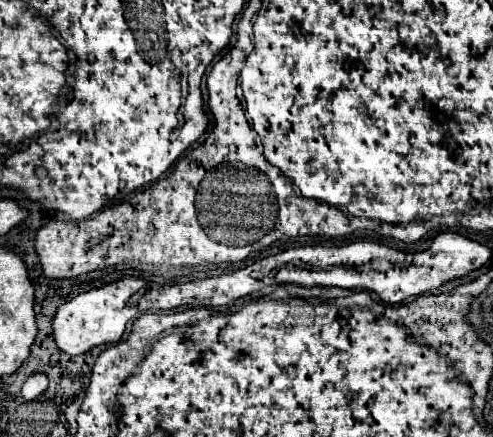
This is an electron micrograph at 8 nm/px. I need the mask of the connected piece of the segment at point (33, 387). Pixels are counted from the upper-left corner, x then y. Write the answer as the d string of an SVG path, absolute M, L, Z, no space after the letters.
M37 371L23 383L21 395L25 397L25 401L37 401L47 391L47 387L49 387L47 375L43 371Z

